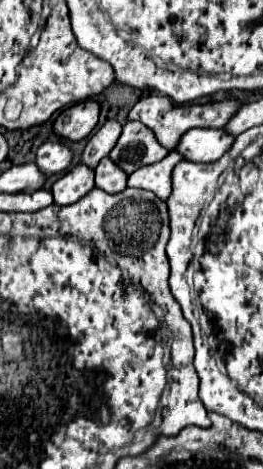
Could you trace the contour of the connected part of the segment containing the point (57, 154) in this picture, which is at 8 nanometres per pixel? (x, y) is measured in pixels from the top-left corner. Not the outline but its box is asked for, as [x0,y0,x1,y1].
[37,143,73,173]

